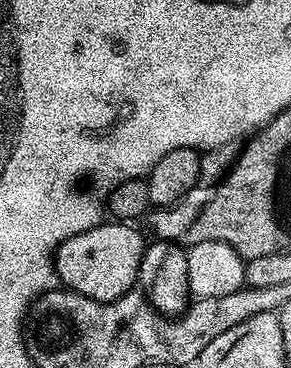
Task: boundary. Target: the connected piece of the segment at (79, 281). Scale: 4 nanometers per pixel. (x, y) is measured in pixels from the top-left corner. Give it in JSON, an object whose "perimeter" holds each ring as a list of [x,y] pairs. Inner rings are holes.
{"perimeter":[[[107,220],[94,226],[89,232],[69,236],[69,240],[55,249],[55,270],[60,283],[81,296],[89,296],[98,302],[112,302],[123,294],[132,293],[139,281],[139,269],[145,249],[145,241],[135,231],[134,225],[118,220]]]}

